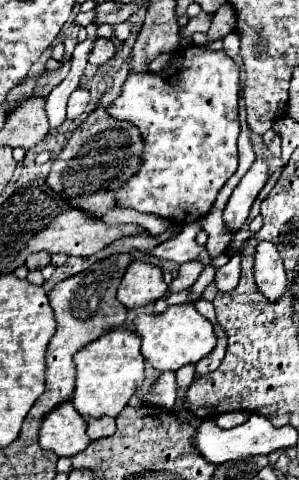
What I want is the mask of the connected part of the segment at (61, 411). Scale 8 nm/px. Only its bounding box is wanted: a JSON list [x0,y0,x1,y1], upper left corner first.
[40,402,90,456]

